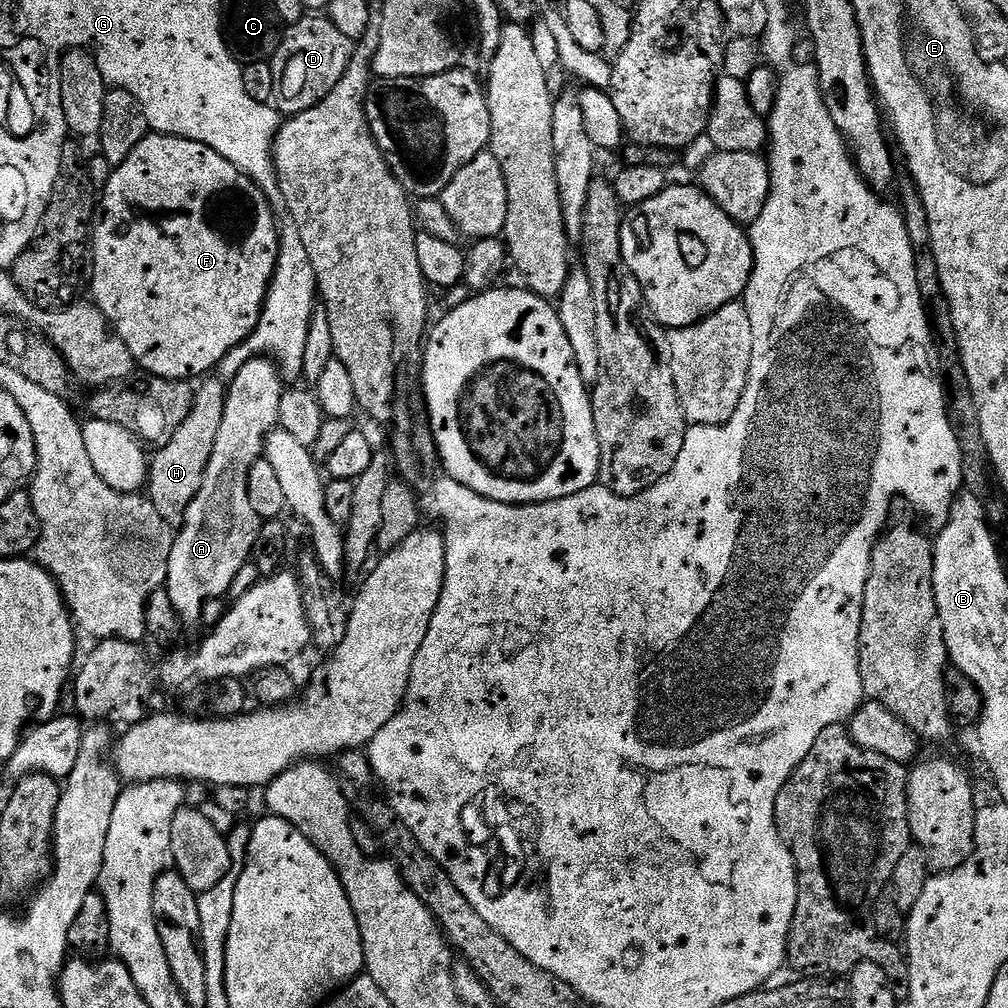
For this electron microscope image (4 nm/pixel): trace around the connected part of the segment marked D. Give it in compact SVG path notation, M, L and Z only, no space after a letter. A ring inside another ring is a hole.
M320 14L305 15L296 24L287 25L280 45L270 63L274 70L274 107L281 117L291 118L318 106L342 82L342 74L350 66L354 42L341 34L338 26Z

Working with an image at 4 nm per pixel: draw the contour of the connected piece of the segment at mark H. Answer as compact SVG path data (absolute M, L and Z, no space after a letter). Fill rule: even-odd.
M204 378L199 381L195 389L196 397L192 403L190 414L186 414L186 422L174 434L174 438L159 449L157 456L153 455L150 460L148 470L148 482L146 485L146 495L149 500L154 502L158 514L166 518L166 522L173 526L179 526L184 523L184 515L194 502L198 490L204 481L204 468L210 462L210 454L214 454L214 442L218 439L218 429L222 426L222 414L224 413L224 398L226 395L226 384L223 379Z

